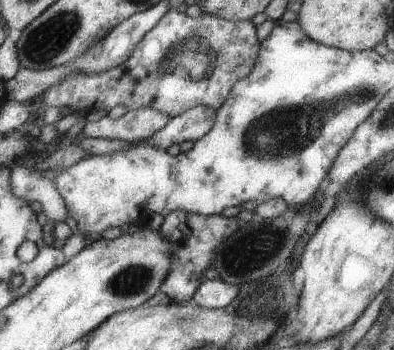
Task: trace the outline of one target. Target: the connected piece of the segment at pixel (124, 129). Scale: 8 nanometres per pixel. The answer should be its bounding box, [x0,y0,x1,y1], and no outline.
[84,108,170,144]

